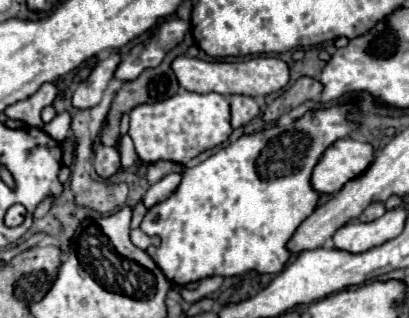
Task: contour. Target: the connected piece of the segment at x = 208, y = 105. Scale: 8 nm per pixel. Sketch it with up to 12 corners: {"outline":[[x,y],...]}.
{"outline":[[180,90],[130,112],[138,158],[186,164],[226,142],[228,98]]}

